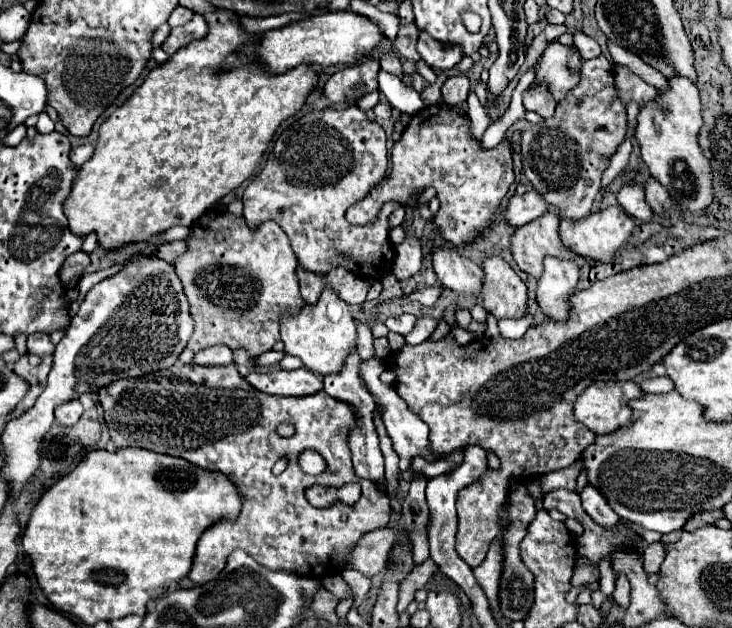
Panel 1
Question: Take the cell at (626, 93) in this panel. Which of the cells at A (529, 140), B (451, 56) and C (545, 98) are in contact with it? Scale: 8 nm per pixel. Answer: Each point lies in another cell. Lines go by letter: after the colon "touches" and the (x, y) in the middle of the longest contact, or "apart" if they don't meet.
A: touches (615, 87)
B: apart
C: apart

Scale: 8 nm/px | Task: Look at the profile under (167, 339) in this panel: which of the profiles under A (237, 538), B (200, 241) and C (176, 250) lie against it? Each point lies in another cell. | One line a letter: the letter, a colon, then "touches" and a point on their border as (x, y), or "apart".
A: touches (136, 376)
B: touches (187, 302)
C: touches (161, 259)

